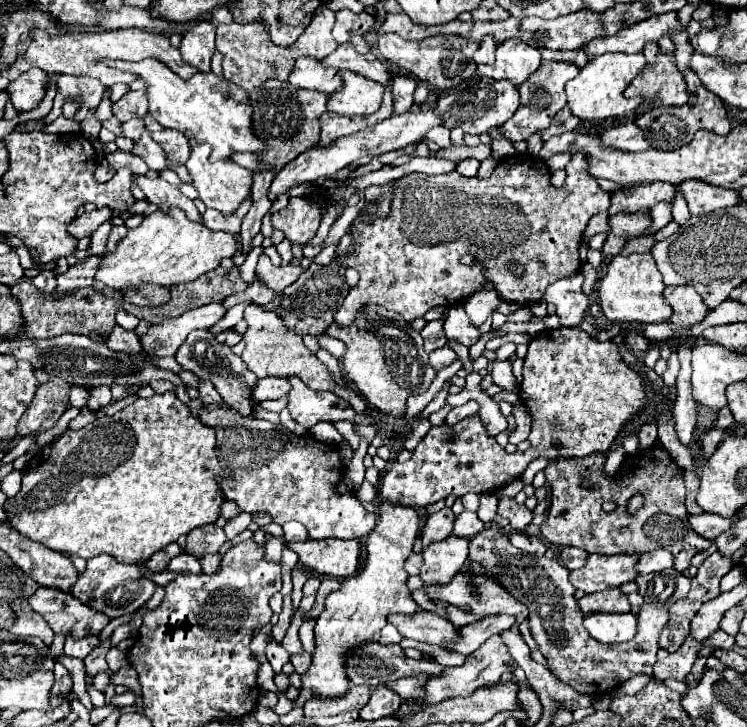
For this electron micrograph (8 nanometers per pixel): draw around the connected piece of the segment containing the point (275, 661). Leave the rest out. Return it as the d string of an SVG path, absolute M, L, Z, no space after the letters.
M274 639L268 643L268 649L266 649L266 657L274 669L274 673L282 673L282 667L284 663L290 661L290 655L286 653L286 649L282 645L278 645Z

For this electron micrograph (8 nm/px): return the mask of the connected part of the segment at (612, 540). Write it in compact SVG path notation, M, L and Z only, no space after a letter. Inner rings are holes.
M662 445L642 451L640 457L626 457L614 477L604 475L604 461L606 455L600 453L580 459L556 459L544 469L546 483L552 489L552 501L548 519L542 523L542 535L552 545L580 547L598 555L642 555L646 551L666 549L674 555L674 569L680 573L686 571L690 567L690 559L698 551L710 547L712 541L700 537L688 527L682 469L672 461ZM634 495L642 495L644 505L630 515L626 503ZM604 501L616 501L618 509L614 513L604 513Z

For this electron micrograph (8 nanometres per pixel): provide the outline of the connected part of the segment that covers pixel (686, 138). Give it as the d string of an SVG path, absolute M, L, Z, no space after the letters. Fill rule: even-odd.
M682 27L679 33L674 33L670 36L674 47L676 47L676 61L678 67L688 83L688 91L690 91L690 101L684 107L656 107L648 113L644 113L640 119L636 119L636 125L644 131L644 139L648 139L652 143L654 149L662 149L662 151L672 151L672 149L680 149L684 143L692 141L692 135L698 129L710 129L718 135L728 135L730 131L730 121L724 109L724 103L720 101L720 97L712 95L712 91L708 91L698 75L688 67L690 57L692 57L692 45L688 43L688 31ZM676 111L680 111L680 115L676 115Z

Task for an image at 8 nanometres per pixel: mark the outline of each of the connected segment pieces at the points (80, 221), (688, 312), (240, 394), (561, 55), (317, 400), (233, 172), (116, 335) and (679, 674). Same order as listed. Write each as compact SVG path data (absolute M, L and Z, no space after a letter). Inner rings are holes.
M102 207L102 209L96 209L92 213L82 213L80 217L76 217L70 227L68 227L68 233L76 239L82 239L82 237L90 237L102 223L110 221L112 219L112 209L110 207Z
M688 285L666 287L664 289L664 299L674 309L674 313L670 317L670 323L676 329L688 329L688 325L700 323L708 313L708 307L700 299L700 295Z
M192 331L192 335L188 335L186 343L178 349L176 361L184 371L190 371L200 379L212 381L212 385L216 387L216 391L220 393L220 397L224 399L224 403L228 407L238 409L240 415L244 415L244 417L250 417L254 413L258 403L252 403L252 383L256 383L258 377L252 375L248 371L248 367L244 367L244 361L240 357L236 357L230 347L220 345L210 331ZM200 341L204 343L204 353L198 355L196 353L196 343L200 343Z
M540 49L544 61L564 61L564 63L574 63L578 69L582 69L588 63L588 57L584 51L574 49L574 51L550 51L550 49Z
M300 377L290 379L290 415L296 423L310 429L320 421L336 423L340 420L350 420L355 423L362 421L366 425L372 423L371 415L358 415L350 403L336 397L328 391L312 391Z
M202 143L202 145L196 145L192 147L192 153L190 153L190 159L186 163L190 175L192 175L192 183L196 187L196 191L200 193L200 199L204 201L206 207L212 207L224 215L232 215L242 201L248 199L250 195L250 187L252 187L252 171L236 165L234 161L216 161L212 163L210 159L210 145L208 143Z
M118 325L114 327L114 331L112 331L110 337L108 337L108 347L110 347L112 351L126 353L126 355L132 355L132 357L142 355L142 359L146 361L146 353L144 353L144 349L142 349L142 345L140 345L138 335L136 335L134 331L124 331L124 329L118 327Z
M688 637L676 653L668 655L662 663L658 661L654 663L654 677L660 681L670 679L670 677L676 681L684 681L684 675L688 675L688 671L692 669L692 663L696 661L696 651L700 645L702 643Z

